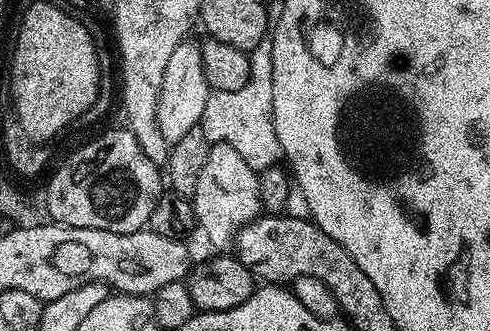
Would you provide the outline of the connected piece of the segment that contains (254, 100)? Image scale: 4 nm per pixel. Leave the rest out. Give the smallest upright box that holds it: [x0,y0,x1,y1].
[201,36,284,171]

